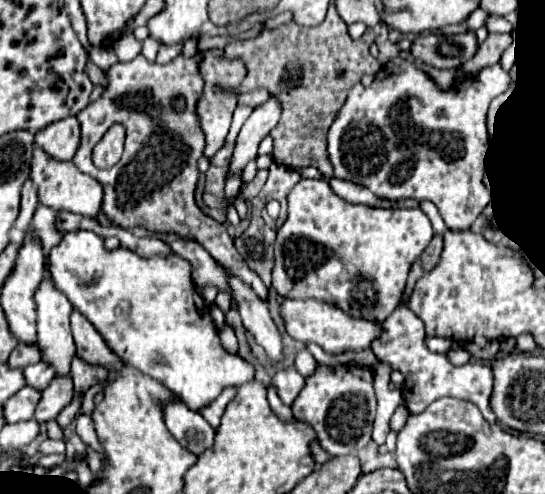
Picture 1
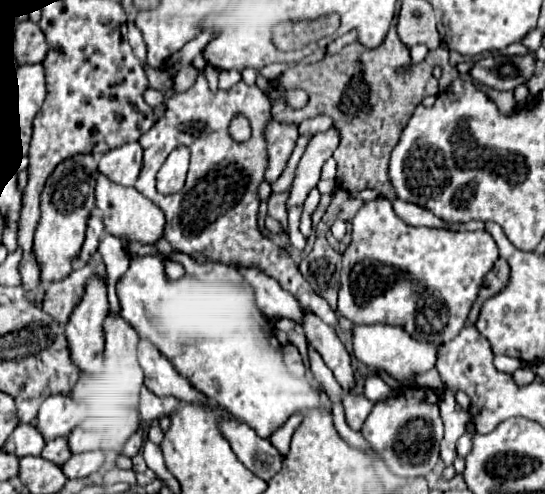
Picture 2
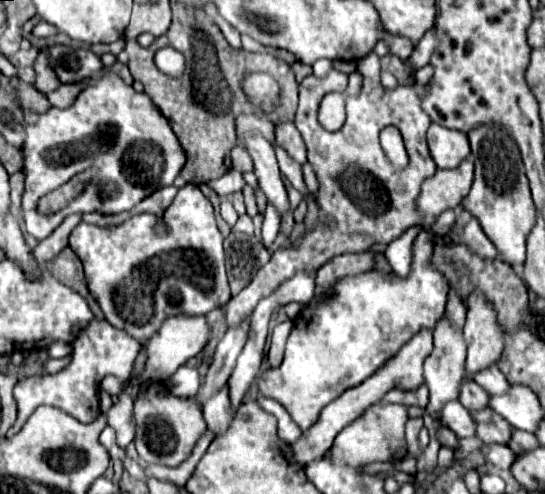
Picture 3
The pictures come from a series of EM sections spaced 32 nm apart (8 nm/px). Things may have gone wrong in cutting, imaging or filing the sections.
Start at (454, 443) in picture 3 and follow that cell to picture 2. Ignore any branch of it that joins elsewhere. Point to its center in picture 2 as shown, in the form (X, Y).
(132, 447)

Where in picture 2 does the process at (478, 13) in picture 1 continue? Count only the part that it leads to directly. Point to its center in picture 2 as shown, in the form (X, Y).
(533, 41)

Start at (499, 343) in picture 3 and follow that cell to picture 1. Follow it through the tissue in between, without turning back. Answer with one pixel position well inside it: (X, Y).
(18, 299)

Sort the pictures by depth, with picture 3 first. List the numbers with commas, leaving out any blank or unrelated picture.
3, 2, 1

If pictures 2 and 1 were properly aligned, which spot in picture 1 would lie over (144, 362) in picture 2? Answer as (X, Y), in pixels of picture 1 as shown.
(77, 336)

